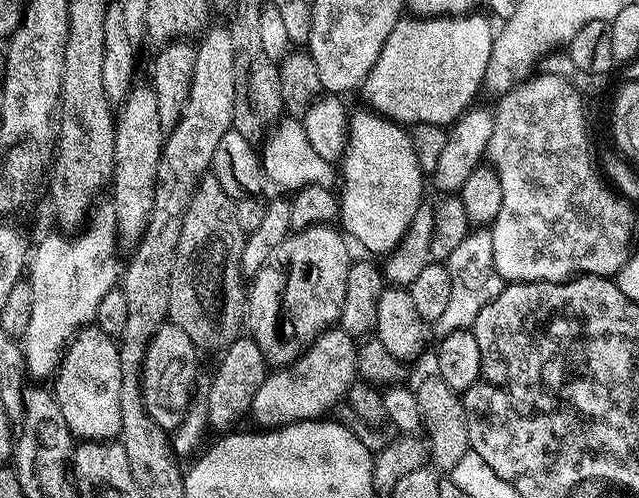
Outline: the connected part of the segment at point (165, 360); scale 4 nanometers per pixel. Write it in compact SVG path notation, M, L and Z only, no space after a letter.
M166 322L151 337L145 359L141 362L141 401L151 421L162 427L166 433L176 432L188 413L193 395L193 382L197 379L197 355L199 348L179 329L179 325Z

